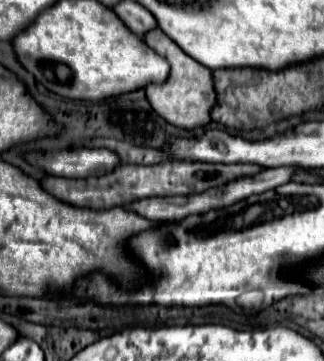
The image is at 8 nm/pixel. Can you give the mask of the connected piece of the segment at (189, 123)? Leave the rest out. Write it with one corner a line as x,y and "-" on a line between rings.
154,29
154,31
146,33
144,41
146,41
146,45
154,47
154,51
160,53
170,63
170,77
166,79
166,83
146,87
148,101
156,109
156,113
160,117
164,117
168,123
172,123
174,127
188,129
188,131
208,125
212,121
210,111
216,105
216,91
214,91
212,71
206,69
204,65
200,65
198,61
194,61
192,57
186,57
184,51
160,29

